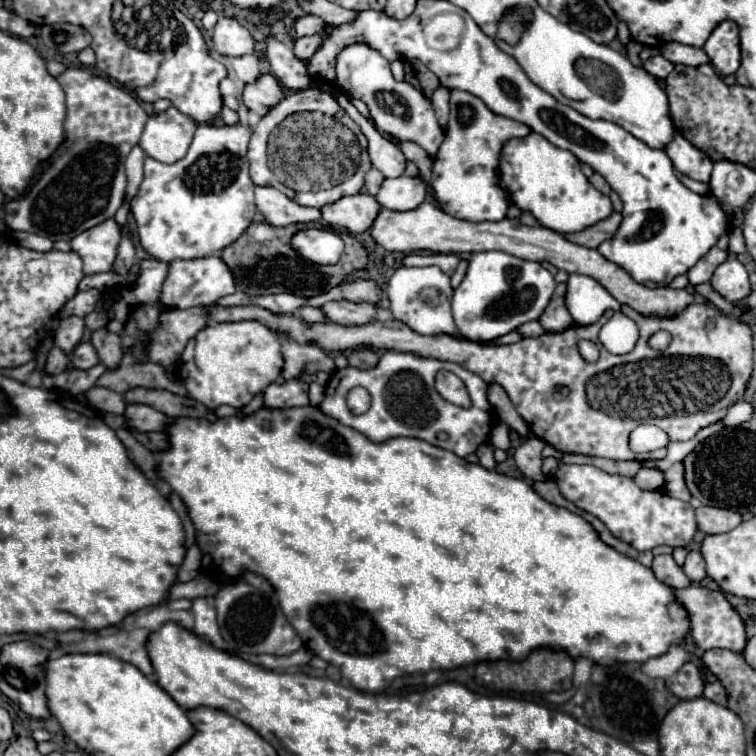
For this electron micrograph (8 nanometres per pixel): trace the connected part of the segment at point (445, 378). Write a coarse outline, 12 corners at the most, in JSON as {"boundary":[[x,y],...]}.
{"boundary":[[441,370],[437,392],[451,404],[471,406],[465,384]]}

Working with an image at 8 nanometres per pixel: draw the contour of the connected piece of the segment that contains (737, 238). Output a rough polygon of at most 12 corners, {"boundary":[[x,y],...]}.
{"boundary":[[741,228],[729,234],[729,254],[743,254],[745,240]]}

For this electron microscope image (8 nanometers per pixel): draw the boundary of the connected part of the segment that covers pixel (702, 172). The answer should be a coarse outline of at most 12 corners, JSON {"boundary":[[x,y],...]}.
{"boundary":[[675,130],[663,150],[677,172],[709,182],[711,158]]}

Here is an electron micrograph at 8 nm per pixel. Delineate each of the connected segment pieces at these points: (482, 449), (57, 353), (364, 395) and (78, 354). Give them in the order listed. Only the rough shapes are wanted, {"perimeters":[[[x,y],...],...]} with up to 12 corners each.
{"perimeters":[[[491,444],[479,446],[477,456],[483,468],[497,466]],[[51,348],[47,372],[59,374],[69,366],[69,356],[61,348]],[[353,388],[347,404],[353,414],[363,414],[371,406],[365,388]],[[91,342],[73,350],[75,368],[87,370],[97,366],[99,354]]]}

